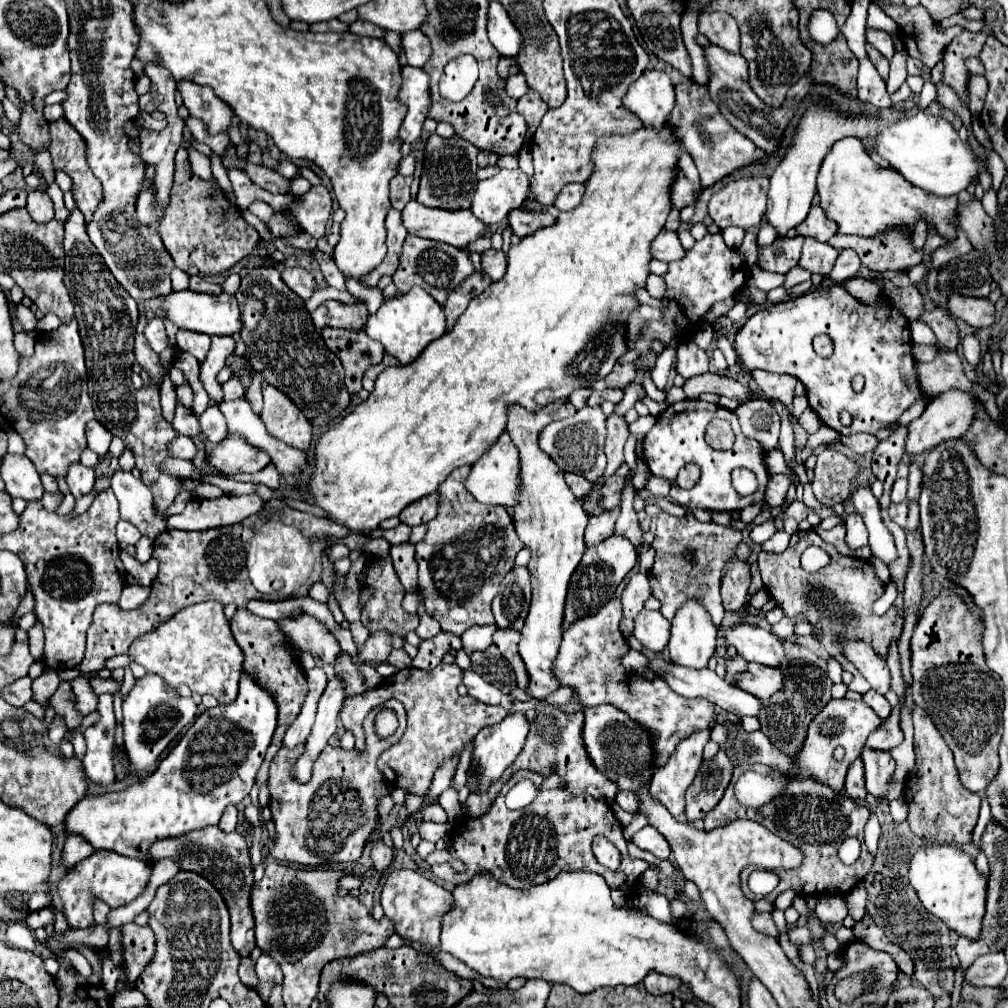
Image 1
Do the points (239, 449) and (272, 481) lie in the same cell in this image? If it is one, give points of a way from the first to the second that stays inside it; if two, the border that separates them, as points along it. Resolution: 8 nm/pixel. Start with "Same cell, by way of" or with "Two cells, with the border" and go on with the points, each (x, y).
Two cells, with the border (227, 476), (236, 475), (239, 473), (254, 474), (260, 472), (271, 462)

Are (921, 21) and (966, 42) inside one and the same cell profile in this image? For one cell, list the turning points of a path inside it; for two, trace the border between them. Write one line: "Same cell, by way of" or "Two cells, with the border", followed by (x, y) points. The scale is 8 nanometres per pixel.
Two cells, with the border (943, 60), (943, 51), (945, 51), (945, 49), (950, 45), (950, 42), (952, 42), (952, 40), (956, 36), (959, 36), (965, 29)

